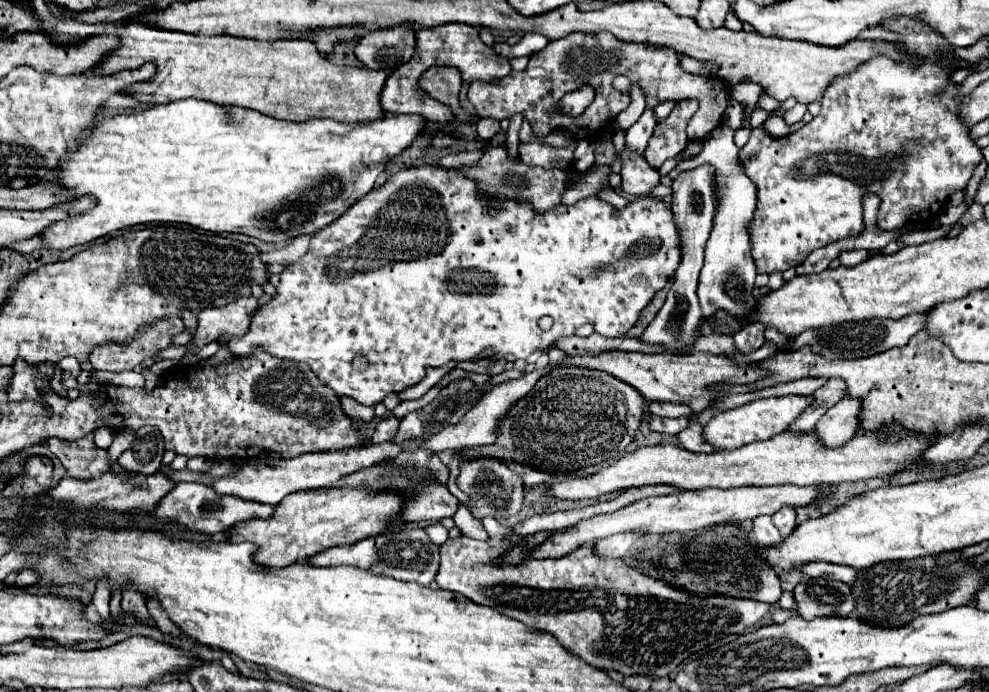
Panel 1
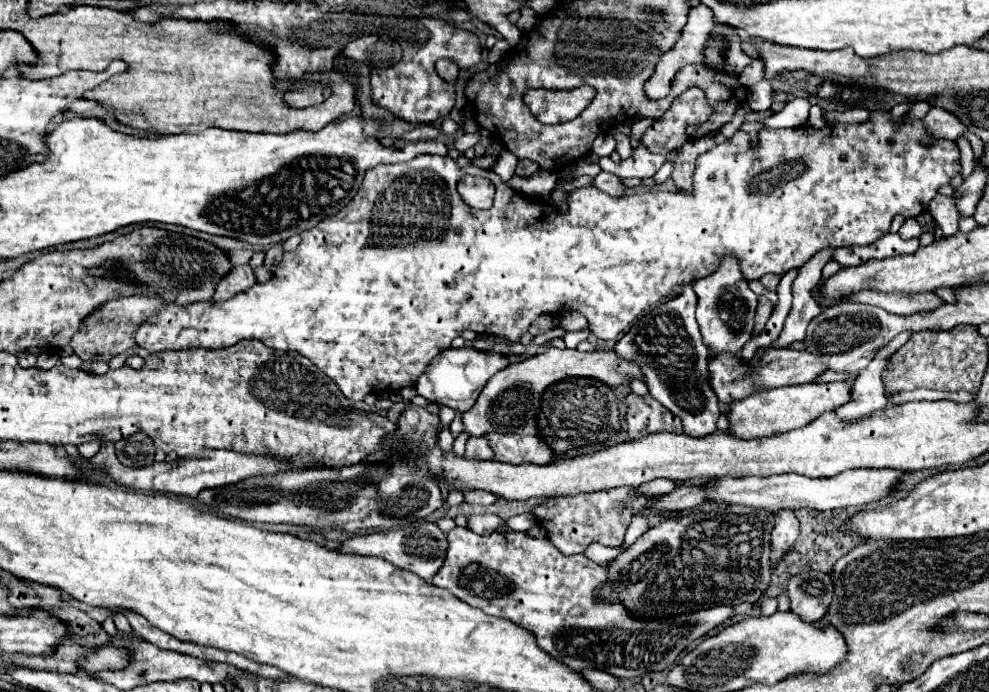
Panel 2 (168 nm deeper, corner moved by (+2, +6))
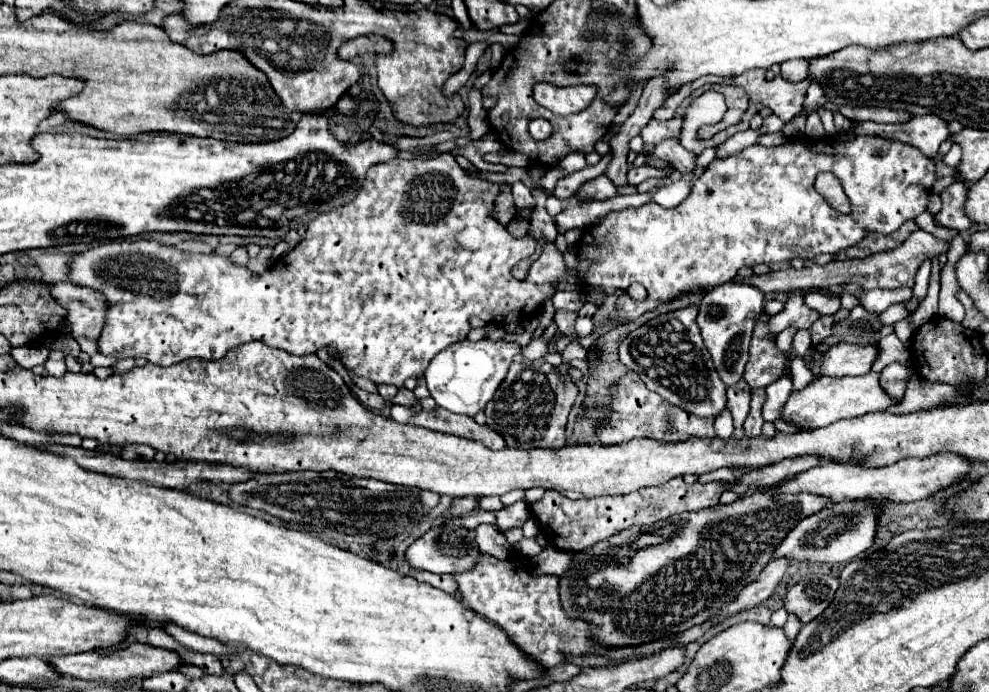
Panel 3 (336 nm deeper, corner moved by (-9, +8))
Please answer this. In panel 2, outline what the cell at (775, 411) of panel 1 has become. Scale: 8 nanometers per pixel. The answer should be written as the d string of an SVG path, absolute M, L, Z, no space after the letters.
M811 383L811 385L787 385L781 389L767 389L765 393L755 393L753 397L747 397L745 401L737 401L731 405L729 433L745 439L787 433L805 427L807 423L815 421L819 415L827 411L835 411L847 401L851 401L849 383Z

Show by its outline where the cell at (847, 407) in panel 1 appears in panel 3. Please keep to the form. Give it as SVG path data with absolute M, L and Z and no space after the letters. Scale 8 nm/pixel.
M890 363L880 373L880 387L894 401L894 405L900 405L900 401L904 397L906 383L908 383L908 373L910 373L908 367L904 367L900 363Z

